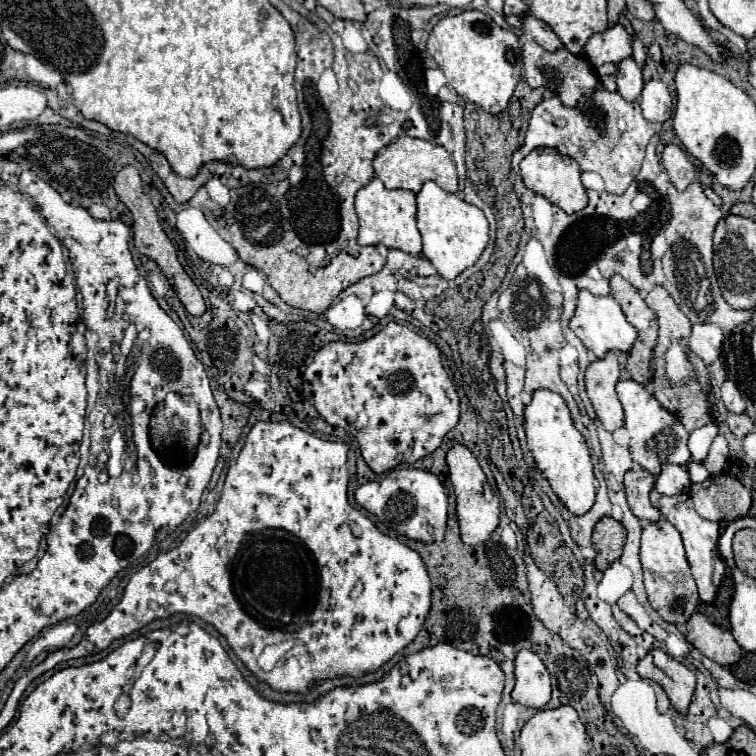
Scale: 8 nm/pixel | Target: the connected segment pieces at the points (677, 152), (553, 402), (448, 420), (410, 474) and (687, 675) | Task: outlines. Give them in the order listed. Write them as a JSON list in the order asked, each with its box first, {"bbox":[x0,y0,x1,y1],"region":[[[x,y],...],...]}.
[{"bbox":[661,144,697,190],"region":[[[667,144],[663,148],[661,162],[663,162],[663,166],[665,166],[667,174],[669,174],[671,184],[677,190],[685,190],[697,178],[697,172],[695,172],[695,166],[693,166],[691,158],[677,144]]]},{"bbox":[525,388,597,514],"region":[[[545,388],[533,392],[533,400],[525,406],[525,436],[537,468],[549,480],[553,492],[567,506],[567,510],[571,514],[589,512],[597,490],[593,464],[591,464],[585,438],[573,426],[565,400]]]},{"bbox":[303,322,459,474],"region":[[[389,322],[381,332],[363,342],[329,342],[321,346],[303,372],[303,396],[317,408],[325,422],[345,428],[359,436],[359,440],[363,434],[361,456],[375,474],[383,474],[401,462],[413,464],[435,452],[445,434],[455,428],[459,412],[459,396],[443,368],[439,348],[397,322]]]},{"bbox":[355,468,447,542],"region":[[[395,468],[385,474],[383,480],[367,482],[355,492],[355,502],[367,512],[375,514],[377,520],[391,526],[391,530],[417,540],[417,542],[439,542],[447,528],[447,494],[439,478],[425,470]]]},{"bbox":[637,650,695,714],"region":[[[649,650],[647,656],[639,660],[637,672],[639,676],[661,684],[679,714],[687,712],[695,690],[695,674],[687,666],[675,662],[663,650]]]}]

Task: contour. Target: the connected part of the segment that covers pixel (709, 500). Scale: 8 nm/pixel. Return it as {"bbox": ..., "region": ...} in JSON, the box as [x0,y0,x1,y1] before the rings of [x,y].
{"bbox":[691,474,751,520],"region":[[[719,474],[709,476],[701,484],[691,486],[691,498],[699,516],[707,520],[737,520],[751,508],[749,490],[733,476]]]}

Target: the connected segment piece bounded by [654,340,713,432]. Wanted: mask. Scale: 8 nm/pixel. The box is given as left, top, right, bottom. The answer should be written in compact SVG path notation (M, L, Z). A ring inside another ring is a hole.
M683 340L683 344L682 342L679 344L685 350L689 362L693 364L695 378L685 378L683 382L671 384L671 380L667 376L667 362L665 362L665 374L654 378L654 396L663 406L669 408L669 412L677 414L683 428L687 432L691 432L699 426L713 422L706 396L706 392L711 386L705 363L690 351L686 340Z

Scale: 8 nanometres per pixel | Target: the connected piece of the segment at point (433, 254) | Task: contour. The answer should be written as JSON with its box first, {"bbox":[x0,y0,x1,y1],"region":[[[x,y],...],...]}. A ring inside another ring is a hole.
{"bbox":[417,182,489,280],"region":[[[425,182],[417,192],[417,228],[423,238],[423,256],[445,280],[453,280],[465,268],[473,266],[489,242],[489,224],[485,214],[477,206],[461,200],[457,194],[441,190],[435,182]]]}

